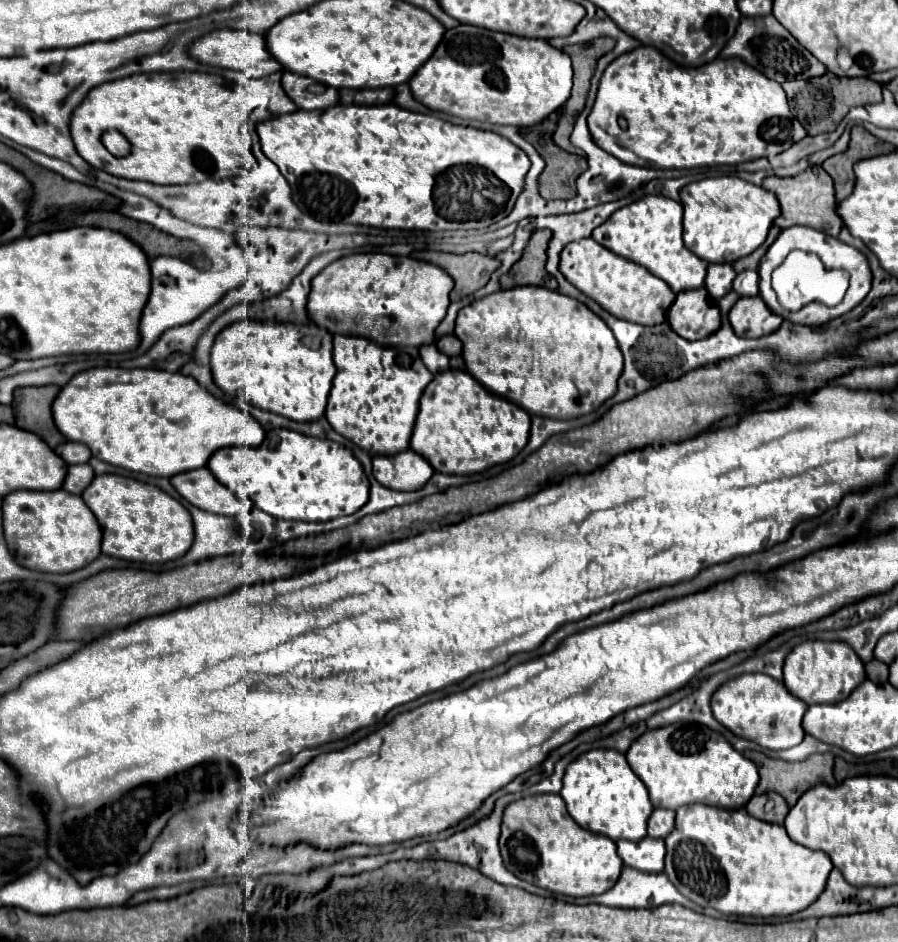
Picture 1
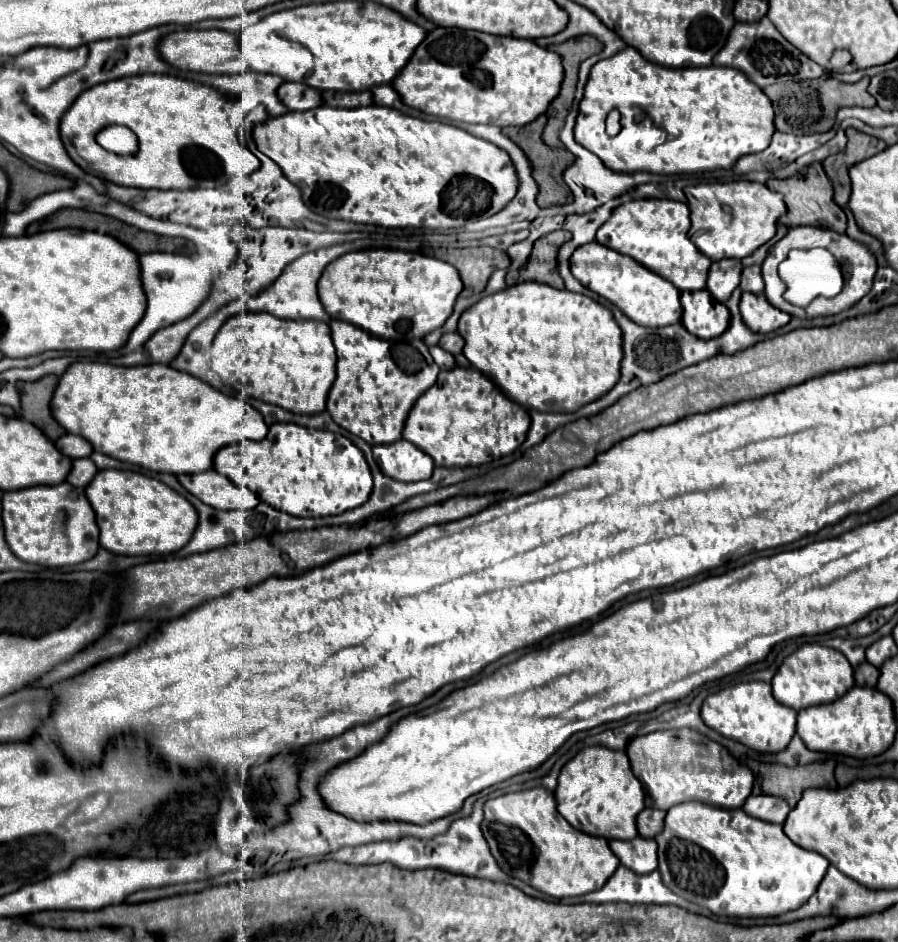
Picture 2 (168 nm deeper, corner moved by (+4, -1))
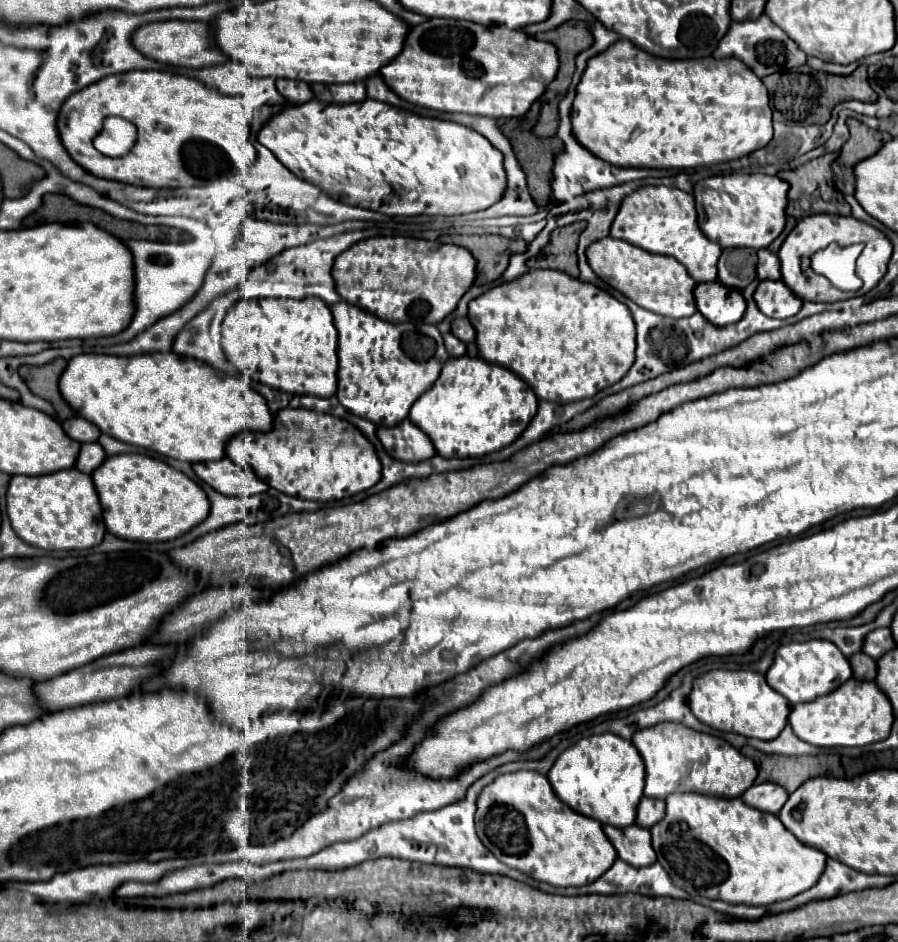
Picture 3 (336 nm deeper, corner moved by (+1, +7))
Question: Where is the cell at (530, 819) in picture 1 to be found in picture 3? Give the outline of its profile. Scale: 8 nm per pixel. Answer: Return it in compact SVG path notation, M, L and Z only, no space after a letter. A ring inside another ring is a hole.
M517 771L509 775L497 777L491 785L483 789L477 799L477 813L475 813L475 827L483 841L483 845L505 865L531 875L537 881L555 885L555 887L581 887L593 883L615 863L617 851L613 843L601 829L601 823L595 819L587 819L567 807L555 795L549 779L537 771Z

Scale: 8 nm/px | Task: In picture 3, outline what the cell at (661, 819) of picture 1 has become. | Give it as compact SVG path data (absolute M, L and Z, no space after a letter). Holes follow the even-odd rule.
M643 797L639 807L637 807L637 819L635 823L641 827L653 827L655 823L659 823L665 815L665 801L663 799L649 799Z

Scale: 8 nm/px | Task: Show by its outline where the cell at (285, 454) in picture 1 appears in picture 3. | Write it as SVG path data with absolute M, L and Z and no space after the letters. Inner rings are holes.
M281 409L275 415L273 429L267 433L239 433L227 445L227 457L241 467L251 467L259 475L259 479L269 483L273 489L307 501L341 501L355 493L367 491L381 479L381 463L377 459L375 447L365 439L365 435L357 427L333 415L307 409Z

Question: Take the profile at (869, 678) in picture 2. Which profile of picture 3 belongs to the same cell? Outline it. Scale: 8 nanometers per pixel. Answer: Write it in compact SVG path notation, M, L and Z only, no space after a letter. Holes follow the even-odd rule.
M857 653L849 659L851 667L853 667L853 677L859 681L875 681L877 675L877 663L865 655L865 653Z

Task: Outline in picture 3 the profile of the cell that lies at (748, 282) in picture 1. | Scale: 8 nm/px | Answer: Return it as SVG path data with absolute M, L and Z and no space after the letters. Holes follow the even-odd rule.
M761 249L757 251L757 279L779 279L779 259L775 253Z

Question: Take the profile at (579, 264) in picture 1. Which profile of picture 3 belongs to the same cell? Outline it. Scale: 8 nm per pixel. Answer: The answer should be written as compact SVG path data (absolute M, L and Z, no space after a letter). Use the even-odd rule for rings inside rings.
M599 239L591 243L585 251L589 267L595 271L597 277L601 277L605 283L609 283L613 289L635 301L639 307L655 311L663 317L671 319L681 319L687 315L693 315L697 311L695 307L695 297L693 297L693 287L697 285L687 269L675 261L673 257L663 257L663 255L653 255L647 253L627 241L621 239Z

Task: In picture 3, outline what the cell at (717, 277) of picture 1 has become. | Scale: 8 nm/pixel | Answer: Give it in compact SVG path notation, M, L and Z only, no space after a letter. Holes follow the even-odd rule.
M723 249L717 269L719 281L727 287L743 289L755 279L757 251L755 249Z

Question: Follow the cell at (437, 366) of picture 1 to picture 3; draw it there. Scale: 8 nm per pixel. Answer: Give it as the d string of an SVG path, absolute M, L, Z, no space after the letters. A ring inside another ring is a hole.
M451 333L443 335L443 341L445 341L445 347L447 347L449 357L461 357L461 355L465 355L465 343L459 341L457 337L453 337Z

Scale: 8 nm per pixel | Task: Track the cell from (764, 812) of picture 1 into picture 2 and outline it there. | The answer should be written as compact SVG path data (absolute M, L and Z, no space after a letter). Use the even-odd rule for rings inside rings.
M750 795L742 805L742 809L748 815L768 823L784 823L784 819L790 813L788 803L782 797L774 797L774 795Z

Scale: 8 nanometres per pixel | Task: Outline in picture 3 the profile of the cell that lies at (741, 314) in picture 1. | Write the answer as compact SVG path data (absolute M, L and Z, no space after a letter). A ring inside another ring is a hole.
M761 281L753 299L759 311L773 319L793 317L801 309L801 299L797 299L783 281Z

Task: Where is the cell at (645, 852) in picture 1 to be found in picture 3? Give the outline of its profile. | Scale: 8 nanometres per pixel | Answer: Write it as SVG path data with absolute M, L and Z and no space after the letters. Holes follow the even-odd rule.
M631 825L625 829L619 827L603 827L605 835L617 849L619 859L631 865L651 865L657 861L655 849L651 845L651 833L645 827Z

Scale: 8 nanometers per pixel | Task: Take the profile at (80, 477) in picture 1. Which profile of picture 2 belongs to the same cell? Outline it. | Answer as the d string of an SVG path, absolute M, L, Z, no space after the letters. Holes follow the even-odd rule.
M88 457L88 459L74 459L74 465L72 465L72 471L70 471L70 475L68 475L68 483L70 485L74 485L74 487L86 487L90 481L92 481L92 477L96 475L96 465L94 465L94 461Z

